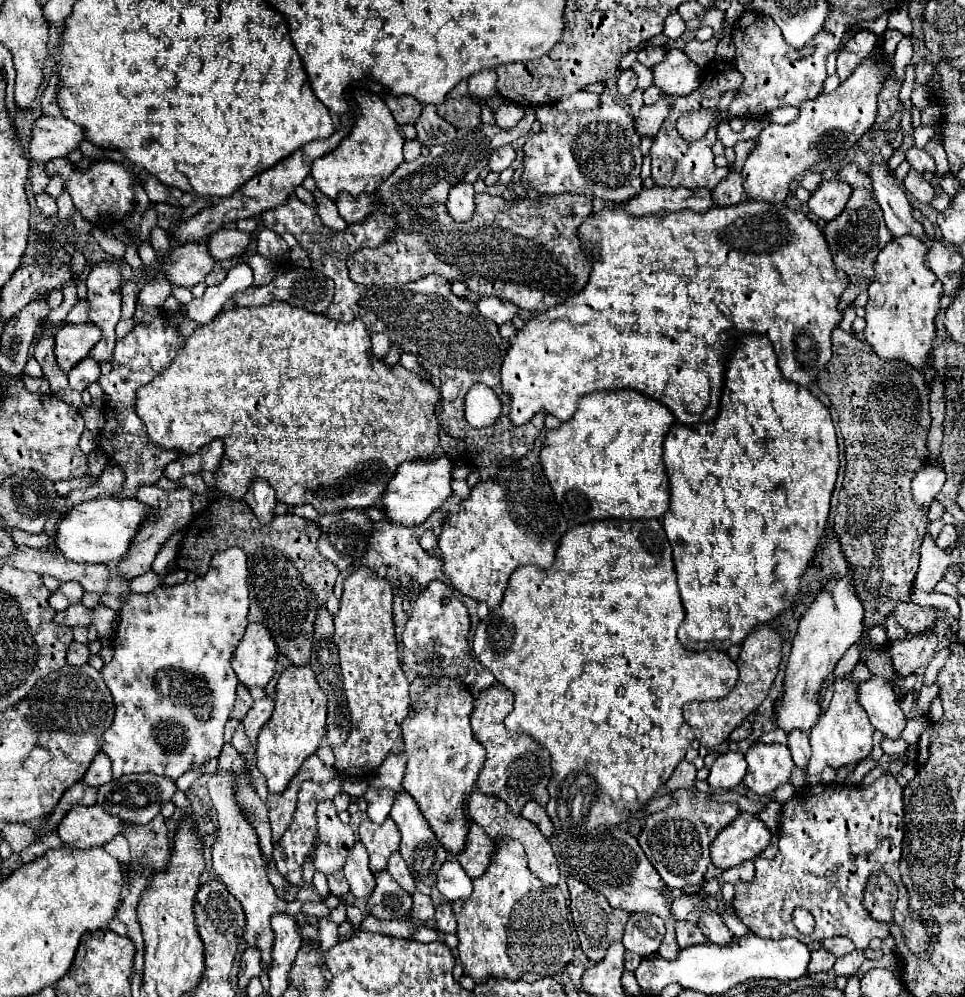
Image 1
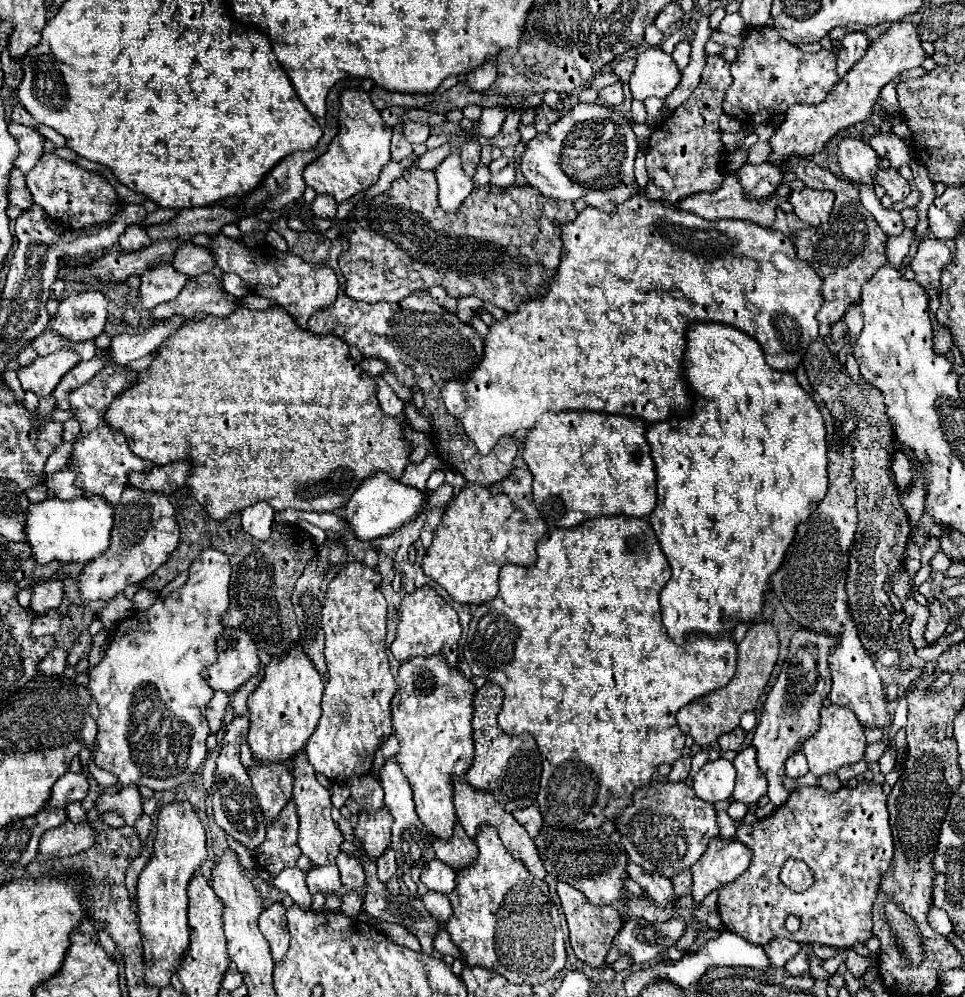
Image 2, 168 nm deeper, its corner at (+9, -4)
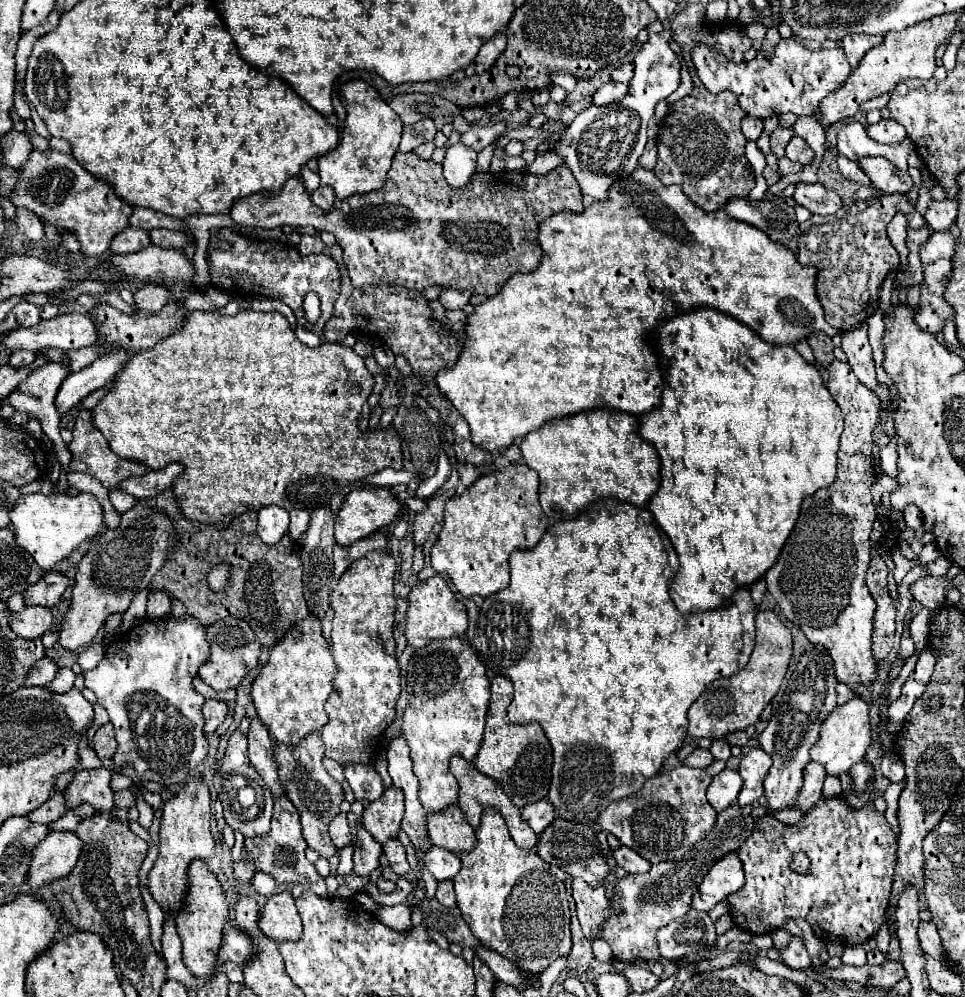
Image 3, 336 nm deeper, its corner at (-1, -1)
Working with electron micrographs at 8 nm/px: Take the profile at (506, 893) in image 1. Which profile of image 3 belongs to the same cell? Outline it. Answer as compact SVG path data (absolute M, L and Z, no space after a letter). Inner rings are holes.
M492 808L484 810L482 822L476 828L476 838L478 844L474 846L474 850L460 854L462 870L454 878L454 888L462 918L470 926L472 934L482 942L482 946L498 952L512 964L518 964L518 968L524 970L526 974L538 976L554 960L568 956L572 948L570 910L568 910L564 882L550 872L550 866L536 854L536 850L524 850L512 842L500 812Z

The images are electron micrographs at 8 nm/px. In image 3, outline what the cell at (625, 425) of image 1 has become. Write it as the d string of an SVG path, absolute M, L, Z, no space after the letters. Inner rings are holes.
M588 410L560 420L546 422L542 428L528 432L522 438L520 450L524 462L534 468L540 476L540 504L544 514L552 522L572 520L582 514L588 506L600 500L618 498L620 502L630 502L632 506L648 506L648 500L660 488L660 458L656 448L640 438L638 418L620 410Z

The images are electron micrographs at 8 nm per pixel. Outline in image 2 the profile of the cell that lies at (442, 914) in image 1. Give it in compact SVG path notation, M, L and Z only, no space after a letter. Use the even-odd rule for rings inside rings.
M428 891L428 893L422 897L422 901L424 901L426 909L430 911L430 915L432 915L434 919L438 919L440 923L446 923L446 921L450 919L452 907L450 907L450 901L448 901L448 897L446 897L444 893L430 893L430 891Z

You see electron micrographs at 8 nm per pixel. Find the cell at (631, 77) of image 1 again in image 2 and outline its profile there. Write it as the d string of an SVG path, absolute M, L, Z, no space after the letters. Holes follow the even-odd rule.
M614 83L610 87L604 87L598 91L598 99L604 101L604 105L608 107L616 107L624 101L624 95L622 95L622 85L620 83Z

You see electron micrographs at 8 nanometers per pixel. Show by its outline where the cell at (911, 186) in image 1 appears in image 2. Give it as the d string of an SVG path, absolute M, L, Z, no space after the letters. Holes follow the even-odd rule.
M878 169L872 179L884 187L886 195L890 195L892 201L902 201L910 193L910 183L896 169Z

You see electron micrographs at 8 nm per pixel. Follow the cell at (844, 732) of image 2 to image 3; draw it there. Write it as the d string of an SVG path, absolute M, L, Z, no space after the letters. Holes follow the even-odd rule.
M852 698L842 706L836 706L828 718L822 722L820 738L810 748L812 760L820 762L830 776L840 776L850 770L852 764L858 764L864 760L868 748L872 744L872 728L870 728L870 714L868 704L862 698Z

